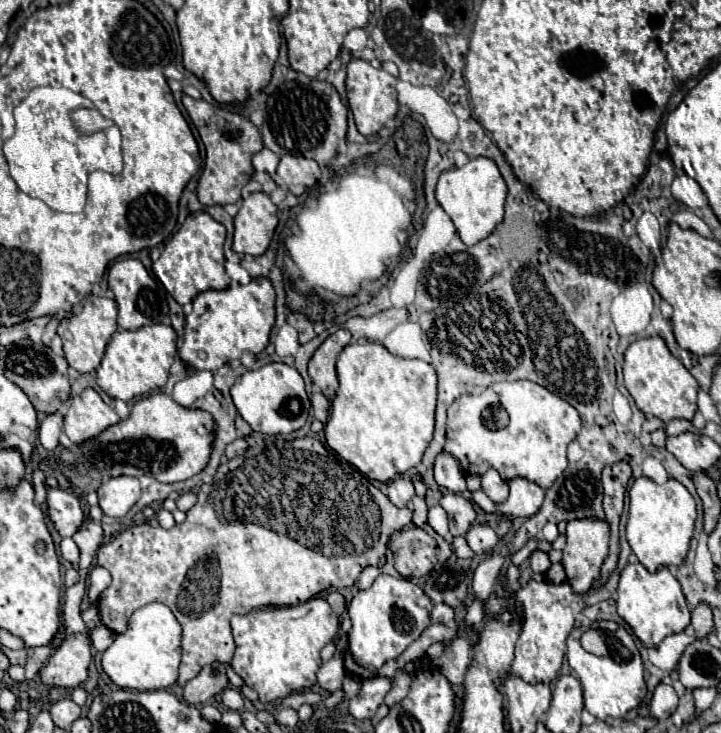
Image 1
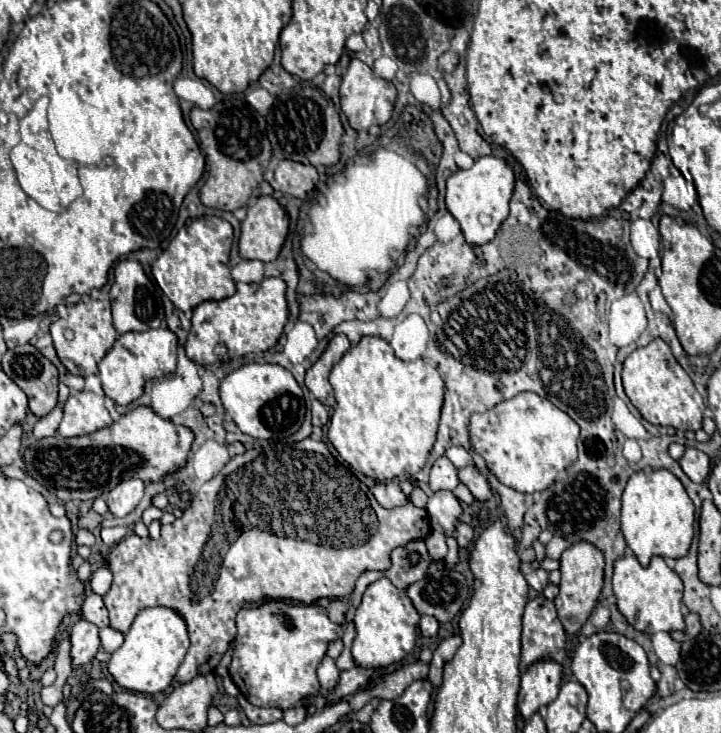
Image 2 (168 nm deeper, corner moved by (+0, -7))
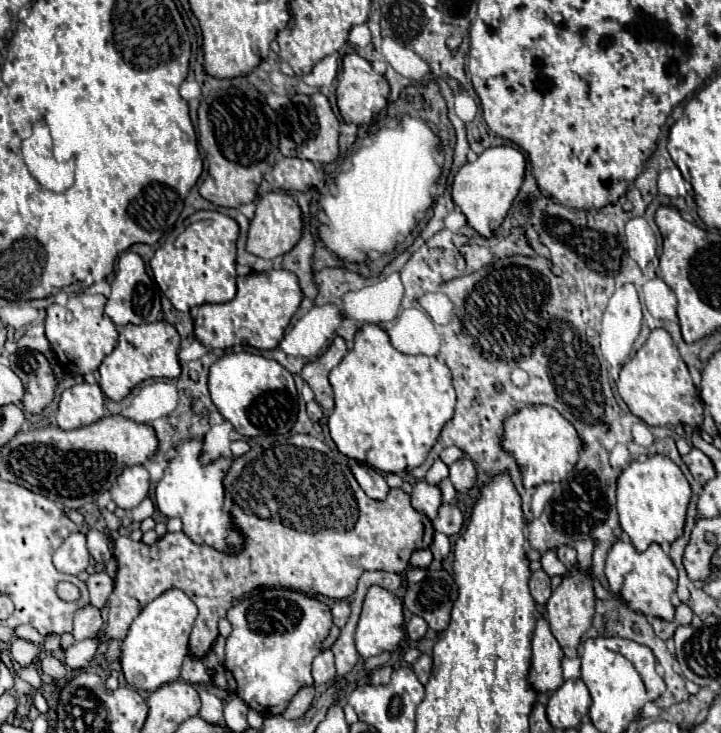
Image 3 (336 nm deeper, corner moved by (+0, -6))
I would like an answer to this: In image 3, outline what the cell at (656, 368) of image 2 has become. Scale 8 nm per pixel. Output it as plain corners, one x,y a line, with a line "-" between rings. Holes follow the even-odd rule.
662,328
652,330
646,344
622,366
616,388
630,412
642,418
648,426
690,424
692,428
696,428
702,424
704,404
698,396
698,390
694,388
690,372
680,358
672,336

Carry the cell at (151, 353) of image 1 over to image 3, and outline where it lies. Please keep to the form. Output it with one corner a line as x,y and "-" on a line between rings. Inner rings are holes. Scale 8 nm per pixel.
164,320
140,326
134,324
124,326
118,338
118,346
100,364
102,392
110,400
120,402
134,386
138,386
148,378
178,378
180,376
178,350
180,350
180,336
176,328

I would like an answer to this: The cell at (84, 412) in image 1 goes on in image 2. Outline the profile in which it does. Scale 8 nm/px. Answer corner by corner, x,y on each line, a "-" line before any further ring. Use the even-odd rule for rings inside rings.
80,391
76,397
68,397
58,433
62,437
82,437
100,431
110,423
112,417
104,407
104,397
92,391

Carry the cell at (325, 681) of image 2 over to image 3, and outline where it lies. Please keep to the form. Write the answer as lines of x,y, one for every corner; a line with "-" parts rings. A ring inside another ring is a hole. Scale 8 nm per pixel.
324,650
314,658
314,664
312,664
314,684
328,684
334,680
334,676
336,676
334,654
330,650

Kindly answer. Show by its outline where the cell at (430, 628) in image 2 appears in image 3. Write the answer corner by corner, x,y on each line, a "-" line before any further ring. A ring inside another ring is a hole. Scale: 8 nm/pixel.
412,616
412,618
406,622
406,636
408,636
410,640
420,640
420,638
424,638
426,630
428,630
428,624
426,624
420,616

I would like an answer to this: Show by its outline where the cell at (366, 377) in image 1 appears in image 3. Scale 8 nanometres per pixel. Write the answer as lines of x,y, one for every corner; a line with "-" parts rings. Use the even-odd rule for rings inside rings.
364,324
356,332
354,348
342,358
336,368
332,368
330,384
336,396
336,406
328,418
328,430
334,444
342,454
358,462
366,462
370,454
370,466
382,472
398,474
420,466
436,444
444,424
454,416
456,394
450,368
436,358
398,352
388,342
388,334
376,324

